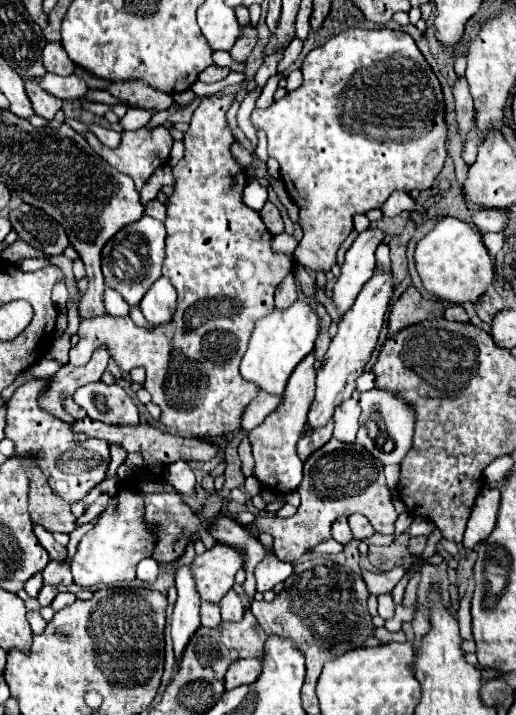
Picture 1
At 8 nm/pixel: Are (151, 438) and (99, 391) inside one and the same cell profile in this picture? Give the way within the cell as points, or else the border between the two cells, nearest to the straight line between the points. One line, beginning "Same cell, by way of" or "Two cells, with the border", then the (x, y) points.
Two cells, with the border (87, 416), (89, 416), (90, 419), (98, 420), (102, 423), (110, 425), (130, 425), (130, 427), (136, 427), (136, 425), (140, 423)

